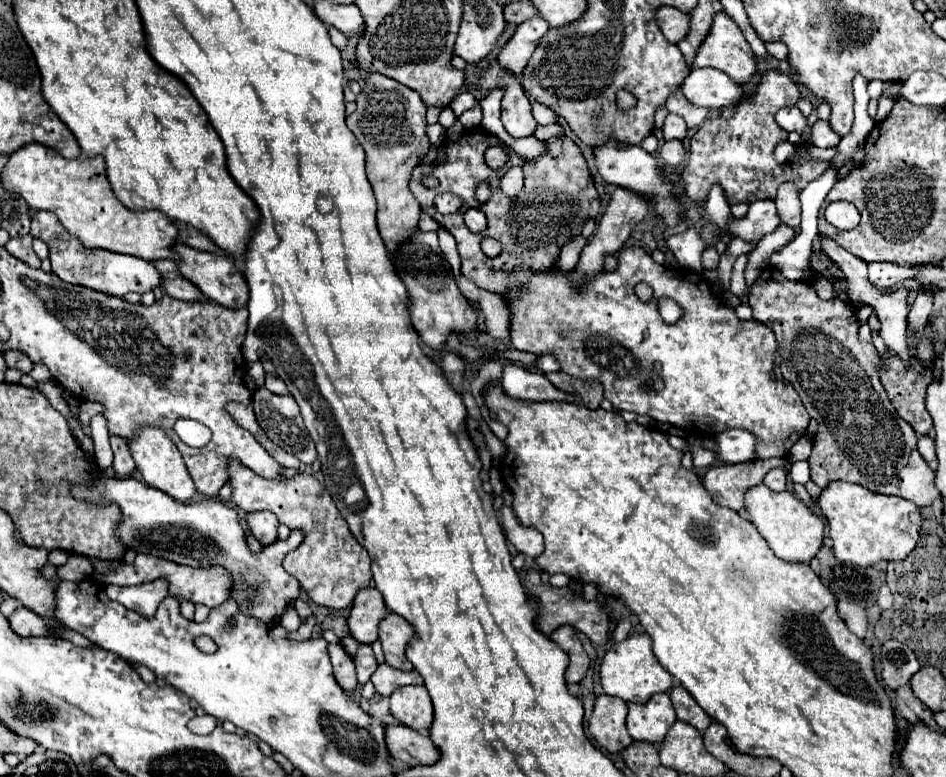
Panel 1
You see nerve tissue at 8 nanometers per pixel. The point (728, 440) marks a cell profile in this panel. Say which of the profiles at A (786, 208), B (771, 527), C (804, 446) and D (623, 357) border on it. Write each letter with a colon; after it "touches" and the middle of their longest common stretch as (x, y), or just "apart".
A: apart
B: apart
C: apart
D: touches (747, 431)

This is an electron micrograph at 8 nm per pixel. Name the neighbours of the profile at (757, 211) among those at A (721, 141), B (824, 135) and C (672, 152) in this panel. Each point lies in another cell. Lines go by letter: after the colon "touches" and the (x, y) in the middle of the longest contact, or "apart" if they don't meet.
A: touches (759, 200)
B: apart
C: apart

